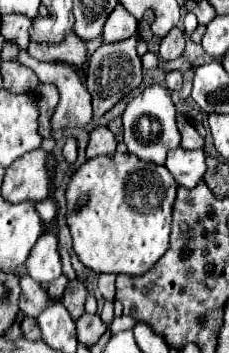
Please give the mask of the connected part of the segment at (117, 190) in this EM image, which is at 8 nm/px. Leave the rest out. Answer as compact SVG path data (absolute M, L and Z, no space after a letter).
M115 153L111 157L97 157L85 161L71 177L67 187L67 225L73 235L73 251L79 261L95 273L115 275L143 275L147 273L169 249L171 213L175 201L175 179L167 167L143 163L131 153Z

